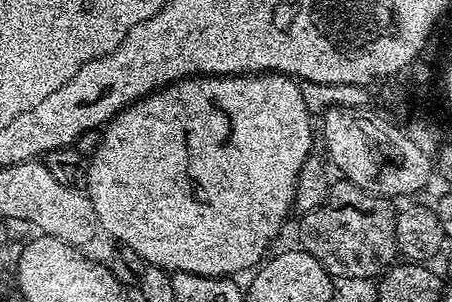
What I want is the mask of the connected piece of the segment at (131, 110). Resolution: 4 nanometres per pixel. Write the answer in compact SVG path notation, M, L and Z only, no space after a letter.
M250 73L234 77L213 77L211 75L206 77L183 77L175 85L168 85L165 89L156 90L149 97L144 97L141 101L135 101L134 104L127 105L121 113L117 113L107 125L103 126L102 143L98 147L98 151L94 151L94 155L90 159L89 165L92 166L88 169L88 186L86 186L88 198L96 212L96 220L99 228L112 236L119 244L132 247L148 265L157 265L158 268L171 271L172 273L193 273L194 275L202 275L203 277L232 277L233 275L240 275L236 273L242 272L243 269L248 269L247 271L255 270L269 256L270 250L268 250L268 244L279 235L280 228L283 227L284 220L288 217L288 212L293 212L293 201L295 199L299 172L303 170L303 165L314 149L312 147L312 120L314 120L313 114L307 109L302 93L299 91L299 84L293 78L287 77L284 73Z

